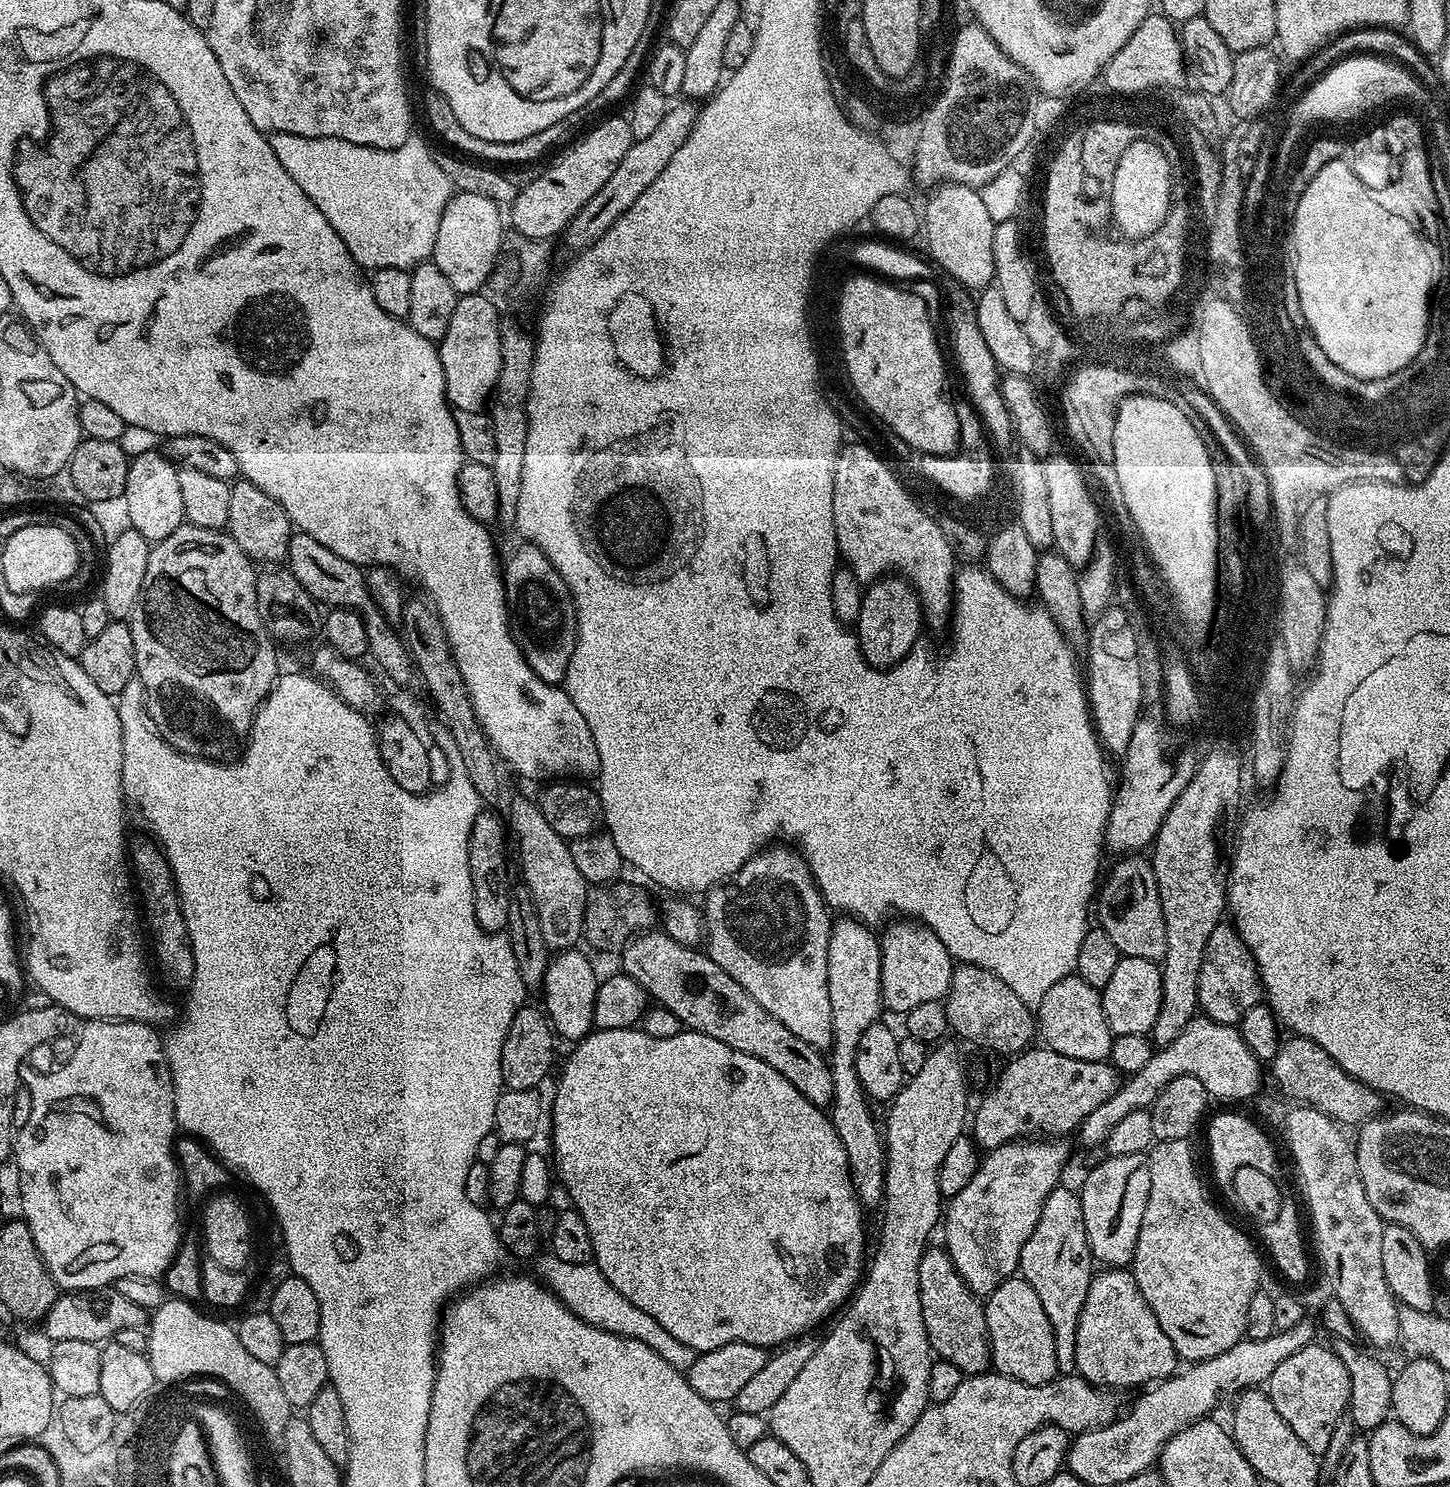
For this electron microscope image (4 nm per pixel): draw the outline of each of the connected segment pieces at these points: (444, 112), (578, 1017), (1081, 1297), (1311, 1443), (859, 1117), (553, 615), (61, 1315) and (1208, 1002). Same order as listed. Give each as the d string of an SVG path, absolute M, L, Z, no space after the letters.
M428 90L428 93L424 96L424 112L428 115L429 126L449 144L445 144L449 149L455 150L465 157L487 162L492 166L532 164L535 160L542 159L551 148L557 147L556 149L559 149L561 146L567 146L577 139L585 127L584 120L587 121L590 116L586 108L574 110L574 114L562 118L562 122L558 122L554 126L546 126L546 130L538 130L538 134L530 134L530 138L522 138L518 142L503 144L502 142L486 142L482 138L474 138L474 134L470 134L470 130L465 130L462 122L458 122L458 118L454 118L454 110L450 110L450 102L446 102L446 98L441 92Z
M560 950L549 959L542 993L542 1008L552 1024L553 1033L561 1041L579 1042L593 1031L597 983L595 966L580 953L580 950Z
M1057 1186L1046 1198L1042 1214L1038 1218L1038 1226L1034 1234L1030 1234L1026 1246L1022 1246L1018 1272L1023 1280L1034 1286L1034 1294L1038 1294L1042 1301L1046 1318L1050 1318L1050 1326L1054 1330L1057 1373L1072 1374L1076 1372L1078 1318L1086 1302L1086 1290L1090 1290L1094 1261L1092 1251L1088 1248L1082 1202L1073 1189L1071 1192L1064 1187Z
M1313 1342L1291 1354L1290 1358L1278 1364L1270 1374L1266 1391L1274 1410L1282 1414L1282 1422L1302 1438L1311 1452L1322 1454L1330 1446L1330 1434L1344 1411L1348 1410L1350 1398L1350 1374L1346 1366L1332 1352L1331 1347Z
M839 917L832 926L832 932L827 942L827 989L830 995L830 1010L832 1020L833 1045L830 1049L830 1067L834 1082L834 1098L830 1105L830 1119L838 1138L842 1138L842 1146L846 1150L848 1169L852 1175L852 1185L856 1196L865 1209L879 1209L884 1202L884 1165L886 1163L886 1145L882 1139L881 1125L876 1125L872 1118L870 1101L864 1095L864 1087L856 1073L856 1048L861 1038L872 1024L879 1021L883 1013L881 998L881 952L876 934L855 917Z
M528 542L512 556L512 561L507 561L503 569L504 597L508 600L510 623L514 629L516 645L522 650L530 670L542 678L542 682L563 685L564 675L570 666L570 658L574 654L576 635L578 634L578 622L576 621L576 604L572 601L572 592L568 589L568 583L562 578L562 574L552 565L550 558L541 548Z
M109 1286L57 1295L54 1306L50 1306L43 1318L42 1327L52 1342L90 1342L100 1346L115 1338L118 1330L144 1328L149 1319L149 1309L128 1301L123 1294L118 1294L116 1287Z
M1231 923L1214 926L1210 942L1206 942L1202 970L1198 974L1198 998L1205 1017L1216 1023L1235 1026L1239 1025L1242 1014L1246 1014L1250 1006L1261 1003L1260 970Z

